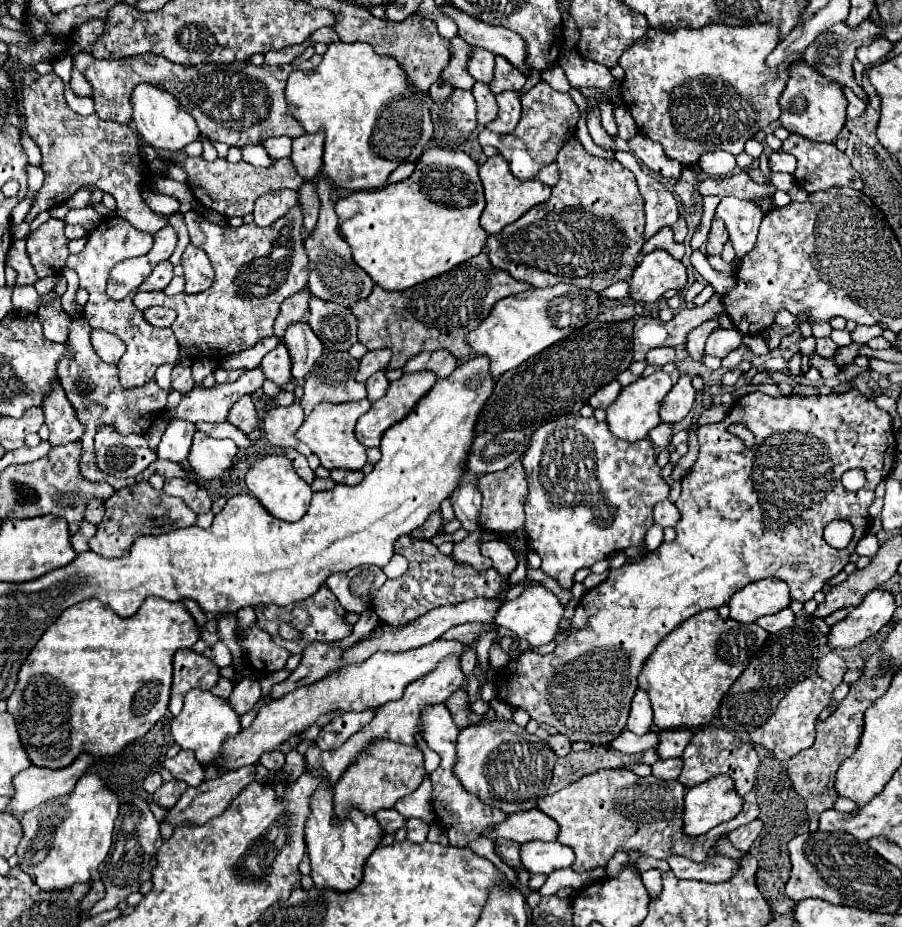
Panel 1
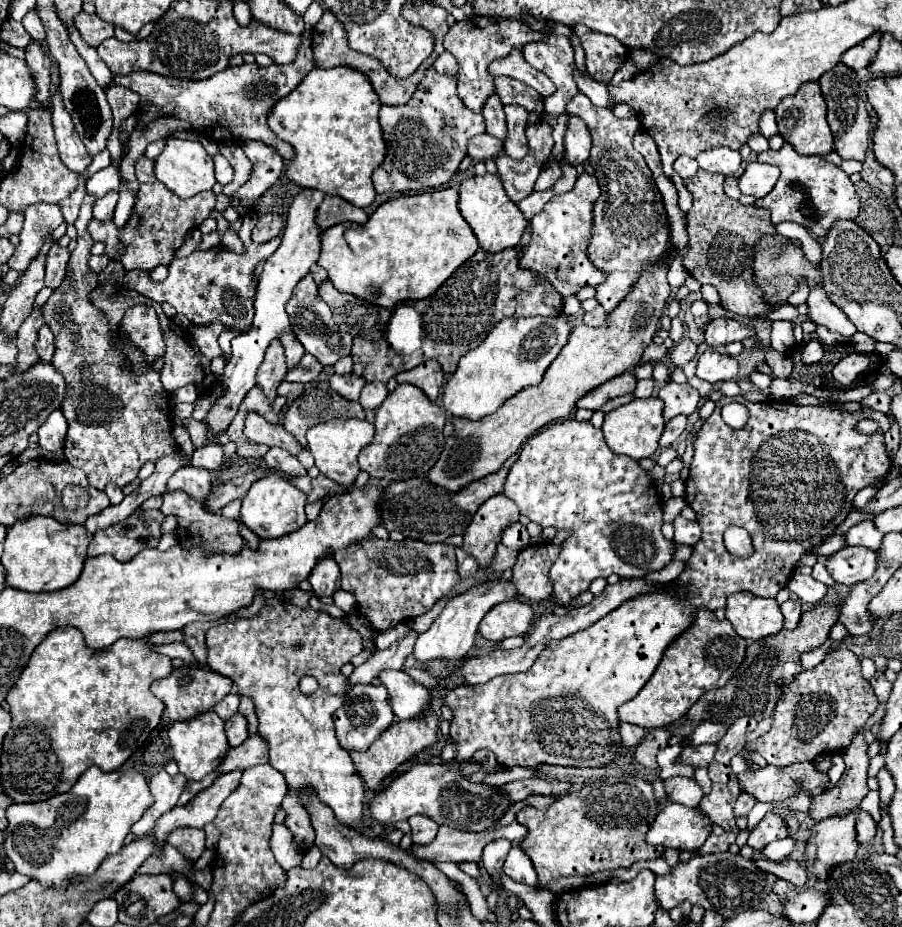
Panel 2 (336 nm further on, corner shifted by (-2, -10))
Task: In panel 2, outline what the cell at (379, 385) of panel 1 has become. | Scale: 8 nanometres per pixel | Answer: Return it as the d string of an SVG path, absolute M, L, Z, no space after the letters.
M372 381L372 383L366 383L362 393L360 393L360 405L364 409L378 409L382 405L382 401L386 399L388 391L386 391L386 385L380 383L380 381Z

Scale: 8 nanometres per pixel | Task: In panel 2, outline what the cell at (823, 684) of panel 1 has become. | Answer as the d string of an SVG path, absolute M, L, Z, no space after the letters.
M846 647L830 651L822 663L802 671L776 703L772 729L748 743L770 765L786 767L796 761L814 761L818 755L844 751L854 735L880 707L872 685L860 673L860 659Z

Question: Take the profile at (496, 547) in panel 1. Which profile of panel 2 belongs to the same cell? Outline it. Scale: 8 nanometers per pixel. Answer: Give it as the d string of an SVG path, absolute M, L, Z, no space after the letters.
M514 523L510 525L504 535L502 535L502 543L514 551L522 551L528 543L530 543L530 537L528 537L528 531L522 523Z

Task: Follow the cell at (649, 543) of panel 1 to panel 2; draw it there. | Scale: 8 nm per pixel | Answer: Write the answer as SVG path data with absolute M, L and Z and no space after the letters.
M671 497L663 502L663 522L672 523L685 507L686 502L682 497Z

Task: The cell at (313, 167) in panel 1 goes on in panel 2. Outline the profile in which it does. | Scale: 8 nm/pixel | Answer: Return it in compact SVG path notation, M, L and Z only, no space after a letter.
M302 189L294 197L294 201L288 209L282 243L274 251L274 255L270 255L270 259L266 259L264 271L260 275L258 293L256 293L256 299L254 299L254 307L256 307L254 323L252 323L248 333L232 339L232 359L228 361L224 375L222 375L222 381L220 381L222 395L214 401L214 405L210 407L210 411L204 419L204 423L208 427L206 443L218 443L216 437L228 429L228 425L232 423L242 399L256 385L256 381L254 381L256 369L262 363L262 355L264 355L266 347L270 345L270 341L276 339L282 331L290 331L290 321L286 319L286 303L288 303L296 283L308 273L310 265L316 263L318 257L320 257L320 227L316 223L316 211L318 211L322 199L324 199L322 191Z

